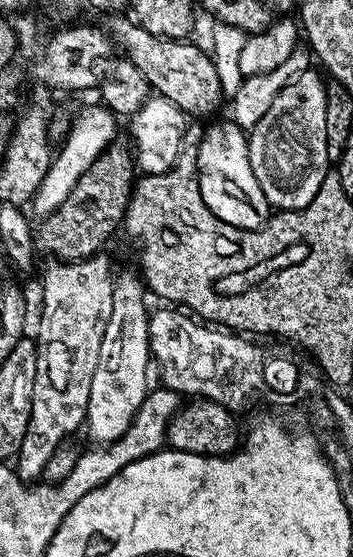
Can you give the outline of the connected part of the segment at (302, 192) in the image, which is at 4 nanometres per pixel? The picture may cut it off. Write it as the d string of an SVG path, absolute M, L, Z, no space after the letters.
M313 69L292 80L271 101L270 108L248 132L251 169L274 208L298 211L319 193L331 164L327 157L327 86Z

